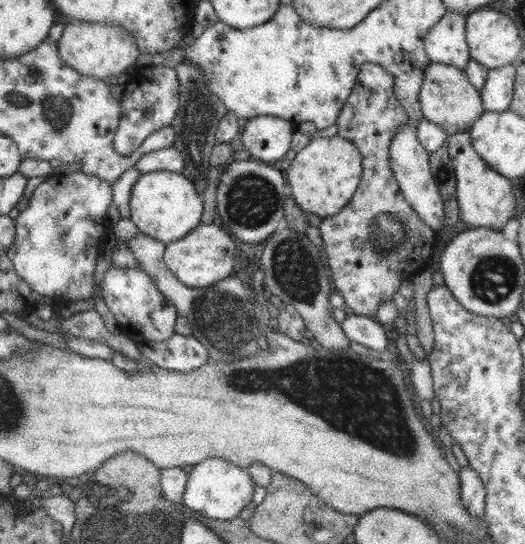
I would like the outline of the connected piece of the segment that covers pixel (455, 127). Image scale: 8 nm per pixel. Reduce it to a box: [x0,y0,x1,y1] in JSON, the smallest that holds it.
[419,62,485,135]

